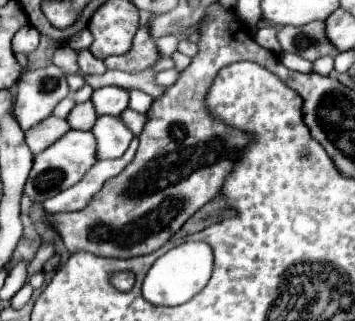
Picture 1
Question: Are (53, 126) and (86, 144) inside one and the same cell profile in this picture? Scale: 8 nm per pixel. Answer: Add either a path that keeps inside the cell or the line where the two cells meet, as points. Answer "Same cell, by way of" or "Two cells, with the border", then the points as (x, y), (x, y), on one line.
Two cells, with the border (33, 156), (45, 151), (50, 145), (53, 145), (66, 135), (68, 131), (71, 131), (71, 129)

